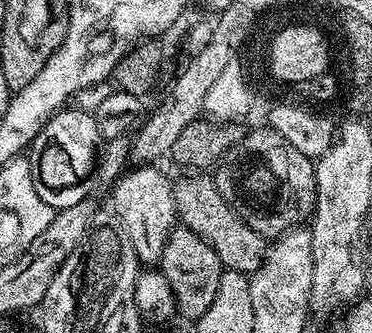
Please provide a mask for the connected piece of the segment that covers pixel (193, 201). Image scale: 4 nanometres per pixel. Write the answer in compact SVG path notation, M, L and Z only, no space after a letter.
M189 172L178 182L172 183L173 199L177 205L180 221L195 236L207 240L219 256L222 267L226 270L237 270L243 275L250 276L256 273L264 261L267 251L267 240L255 228L251 228L232 208L219 196L217 185L212 177L205 172Z

